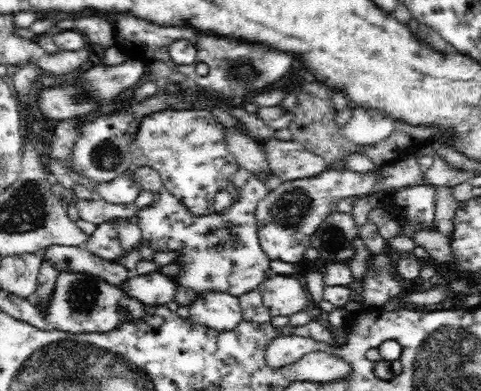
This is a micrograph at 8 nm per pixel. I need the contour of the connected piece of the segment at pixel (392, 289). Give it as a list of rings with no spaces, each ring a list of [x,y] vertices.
[[[382,251],[380,255],[376,255],[374,261],[368,261],[372,263],[374,271],[368,273],[368,279],[366,279],[366,291],[364,291],[364,309],[384,309],[384,303],[390,301],[392,297],[402,297],[404,291],[400,287],[400,277],[396,275],[394,267],[396,267],[396,261],[388,259],[388,251]]]

